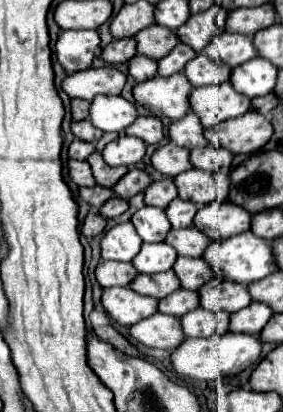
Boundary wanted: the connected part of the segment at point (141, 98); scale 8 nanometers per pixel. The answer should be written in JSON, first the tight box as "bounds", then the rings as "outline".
{"bounds":[133,73,193,121],"outline":[[[175,73],[171,77],[157,75],[153,79],[137,83],[133,95],[153,115],[165,115],[177,121],[189,111],[189,91],[193,91],[193,85],[185,79],[185,73]]]}

